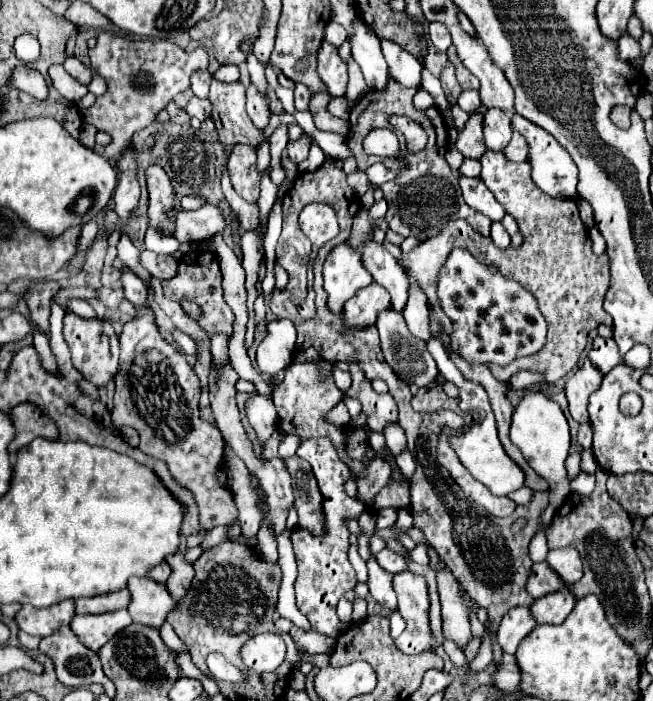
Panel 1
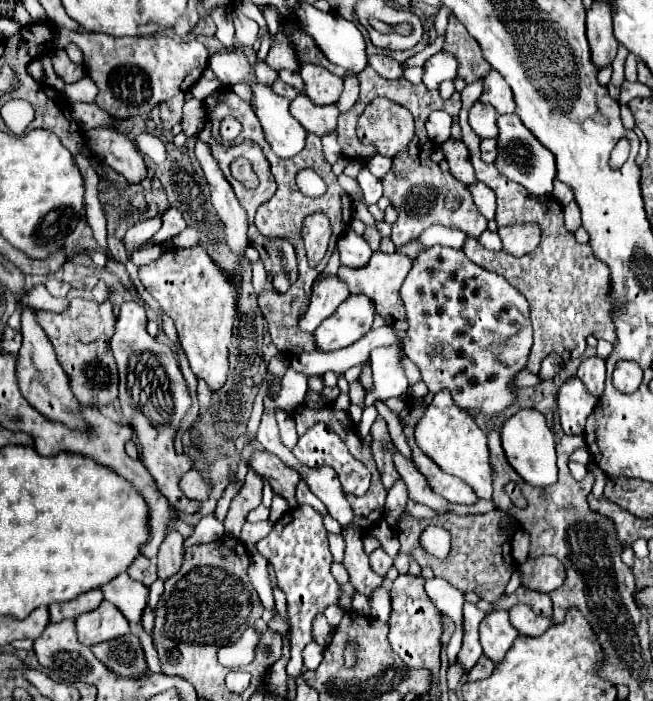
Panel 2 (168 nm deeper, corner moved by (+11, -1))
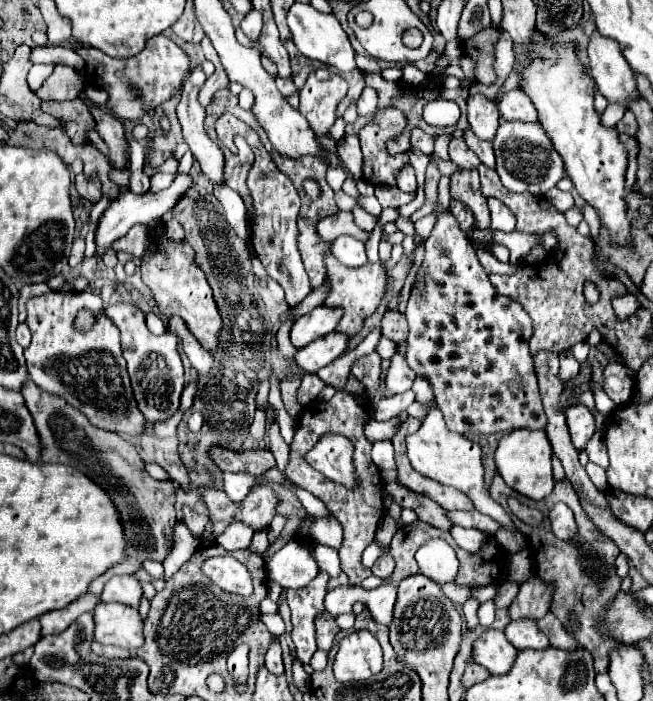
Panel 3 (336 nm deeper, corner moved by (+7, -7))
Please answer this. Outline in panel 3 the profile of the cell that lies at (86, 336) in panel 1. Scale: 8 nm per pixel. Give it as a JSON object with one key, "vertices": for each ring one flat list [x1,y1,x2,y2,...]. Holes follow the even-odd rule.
{"vertices":[[49,292,35,296,27,302,27,326,33,334,31,346,25,350,27,372,41,390,63,396,89,420,99,420,113,432,141,434,145,418,139,412,131,392,119,346,119,330,103,314,103,302,97,294],[83,308,99,314,95,326,89,332,75,330,77,312]]}

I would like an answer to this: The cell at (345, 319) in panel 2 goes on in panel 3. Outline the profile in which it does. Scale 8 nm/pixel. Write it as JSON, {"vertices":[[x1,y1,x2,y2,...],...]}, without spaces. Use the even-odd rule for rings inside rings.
{"vertices":[[333,330,325,338,313,340,309,346,297,350,297,356,295,356,297,368,301,368,307,374,317,372,319,368,339,358,349,348,349,342,351,342,349,334,341,334,339,330]]}

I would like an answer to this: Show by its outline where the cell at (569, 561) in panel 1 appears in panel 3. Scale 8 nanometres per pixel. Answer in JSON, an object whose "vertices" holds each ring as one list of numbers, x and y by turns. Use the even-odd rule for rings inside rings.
{"vertices":[[531,576,519,588,513,604,509,606,509,616,517,618,533,618,539,620,549,612,553,600,553,584,541,582,541,578]]}

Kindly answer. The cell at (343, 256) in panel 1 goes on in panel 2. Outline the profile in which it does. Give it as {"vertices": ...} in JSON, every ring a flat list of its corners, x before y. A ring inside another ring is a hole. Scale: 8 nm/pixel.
{"vertices":[[337,276,315,282,309,308,299,318,299,328,303,332,315,332,317,326,325,318,329,318,337,310,337,306,345,302,347,296,349,296,349,290,345,288,345,284,341,284,341,280,337,280]]}

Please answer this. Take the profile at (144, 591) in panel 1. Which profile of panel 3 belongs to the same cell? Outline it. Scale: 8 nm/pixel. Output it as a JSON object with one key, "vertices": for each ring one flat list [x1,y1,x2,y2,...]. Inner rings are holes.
{"vertices":[[121,574,121,576,113,576,105,588,103,588,103,594,101,594,101,600,103,602,121,602,125,606,133,606,133,608,139,608,139,600,143,596,143,590,141,590,141,584,129,576,129,574]]}

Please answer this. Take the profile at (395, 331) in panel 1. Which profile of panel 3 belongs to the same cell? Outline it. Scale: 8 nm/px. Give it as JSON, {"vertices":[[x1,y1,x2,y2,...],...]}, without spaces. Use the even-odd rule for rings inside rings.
{"vertices":[[417,376,417,378,415,378,415,382,413,382,413,388,411,388,411,390,415,392,417,402,421,402,421,404,425,404,425,406,429,406,429,408,433,408,433,406,435,406,433,390,431,390,429,382,425,382,425,378]]}

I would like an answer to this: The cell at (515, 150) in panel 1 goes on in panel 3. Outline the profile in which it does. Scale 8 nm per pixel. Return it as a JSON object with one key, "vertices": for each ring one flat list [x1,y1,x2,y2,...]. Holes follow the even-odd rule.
{"vertices":[[465,130,465,136,467,140,467,146,479,156,479,160,489,166,489,168,495,168,495,156,493,156,493,146,491,142,485,142,485,140,479,140,471,130]]}

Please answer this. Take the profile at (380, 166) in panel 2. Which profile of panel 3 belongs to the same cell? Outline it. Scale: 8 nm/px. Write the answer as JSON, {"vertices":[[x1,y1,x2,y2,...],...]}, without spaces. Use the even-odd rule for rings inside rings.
{"vertices":[[405,164,397,172,397,188,403,192,413,192,417,188,417,180,415,180,415,172,413,172,411,164]]}

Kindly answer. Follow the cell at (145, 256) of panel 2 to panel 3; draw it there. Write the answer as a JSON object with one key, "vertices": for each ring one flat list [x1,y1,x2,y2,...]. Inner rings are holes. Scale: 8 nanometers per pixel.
{"vertices":[[133,226,123,238,119,238,113,248,119,252,129,252,133,254,135,258,143,258,143,254,149,250,149,232,145,226]]}

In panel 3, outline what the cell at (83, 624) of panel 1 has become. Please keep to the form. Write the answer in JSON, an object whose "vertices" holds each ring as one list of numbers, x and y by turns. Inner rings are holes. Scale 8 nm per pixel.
{"vertices":[[101,602,93,610,95,640,135,652,143,644,143,620,131,606]]}

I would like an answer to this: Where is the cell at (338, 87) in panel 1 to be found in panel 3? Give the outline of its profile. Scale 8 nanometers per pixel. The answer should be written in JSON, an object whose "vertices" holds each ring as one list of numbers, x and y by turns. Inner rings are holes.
{"vertices":[[315,70,309,74,299,92,299,112,307,118,315,134,325,134,337,118,337,106,347,94,347,82,329,70]]}

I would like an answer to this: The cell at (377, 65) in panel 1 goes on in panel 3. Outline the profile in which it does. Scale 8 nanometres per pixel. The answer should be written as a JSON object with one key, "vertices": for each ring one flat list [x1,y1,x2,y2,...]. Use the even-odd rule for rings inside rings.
{"vertices":[[295,2,287,12,287,24,291,28,291,36,293,36,293,42,295,42,297,50,301,54,305,54,307,58,329,64,329,66,337,68,341,74,353,72,357,68,355,50,349,42,349,36,345,34,345,30,341,28,339,20,333,14,321,14,311,4]]}

